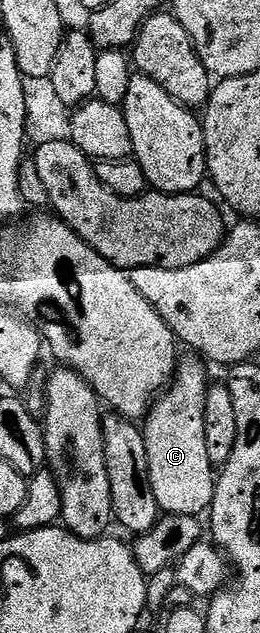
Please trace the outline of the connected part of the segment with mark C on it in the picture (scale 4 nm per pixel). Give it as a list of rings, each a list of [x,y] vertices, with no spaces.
[[[194,361],[176,365],[169,389],[152,402],[141,426],[149,456],[149,484],[163,514],[199,516],[202,510],[210,511],[214,498],[217,470],[209,464],[209,451],[205,449],[208,367],[202,361]]]

